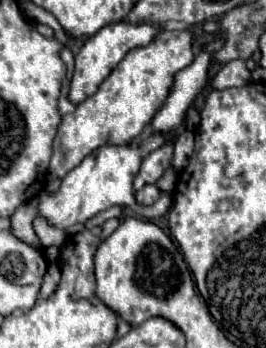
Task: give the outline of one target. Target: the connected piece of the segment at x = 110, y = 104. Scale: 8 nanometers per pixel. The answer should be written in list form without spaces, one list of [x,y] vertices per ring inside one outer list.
[[[162,31],[150,45],[132,49],[114,71],[102,81],[98,91],[76,105],[70,121],[62,121],[54,139],[54,153],[48,167],[52,179],[62,179],[90,151],[106,143],[132,143],[162,107],[174,75],[188,67],[194,59],[190,31]]]

